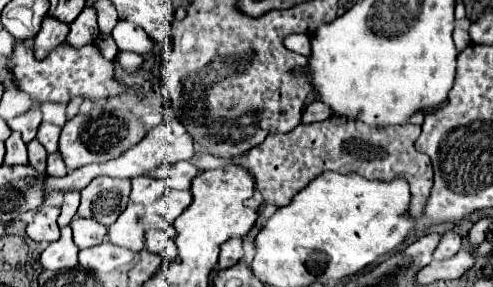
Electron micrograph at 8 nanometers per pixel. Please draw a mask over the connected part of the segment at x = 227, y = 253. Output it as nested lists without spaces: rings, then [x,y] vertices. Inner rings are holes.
[[[231,238],[227,244],[221,246],[221,254],[219,254],[219,264],[221,264],[221,268],[231,268],[231,266],[235,266],[241,258],[243,258],[241,238]]]

